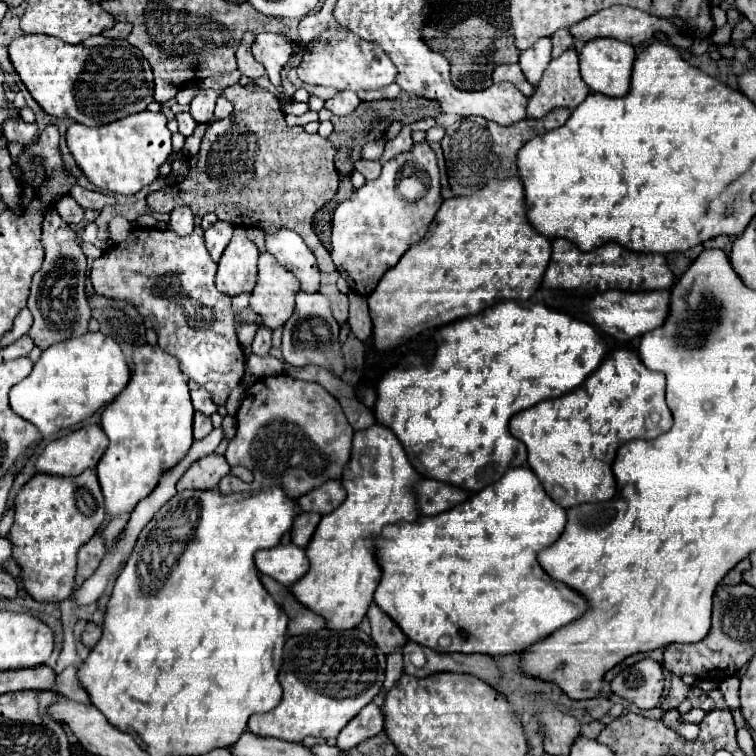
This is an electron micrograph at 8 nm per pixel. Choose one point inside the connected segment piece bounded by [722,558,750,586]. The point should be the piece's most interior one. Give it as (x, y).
(734, 576)

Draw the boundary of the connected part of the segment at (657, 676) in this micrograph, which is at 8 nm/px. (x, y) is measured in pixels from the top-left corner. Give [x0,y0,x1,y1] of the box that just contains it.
[610,658,664,710]

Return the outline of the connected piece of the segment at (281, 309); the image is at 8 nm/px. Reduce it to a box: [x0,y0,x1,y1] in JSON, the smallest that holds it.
[250,252,300,330]

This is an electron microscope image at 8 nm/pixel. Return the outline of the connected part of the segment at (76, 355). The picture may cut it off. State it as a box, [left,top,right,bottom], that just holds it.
[10,332,130,436]

